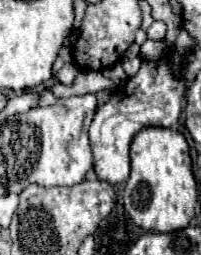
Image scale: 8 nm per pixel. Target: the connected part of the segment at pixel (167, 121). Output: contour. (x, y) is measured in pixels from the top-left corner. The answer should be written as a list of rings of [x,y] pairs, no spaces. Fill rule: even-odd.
[[[141,57],[141,69],[135,77],[117,89],[105,105],[101,105],[89,127],[91,149],[95,155],[95,173],[101,181],[117,185],[129,177],[129,147],[143,127],[171,127],[179,121],[185,81],[175,75],[175,65],[169,57],[149,61]],[[119,95],[119,97],[117,97]]]

